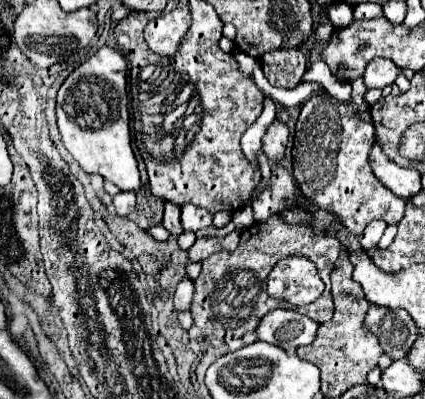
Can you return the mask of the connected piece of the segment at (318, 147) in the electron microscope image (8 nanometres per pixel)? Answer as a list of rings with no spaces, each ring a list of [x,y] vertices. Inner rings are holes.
[[[327,92],[313,94],[303,102],[293,142],[293,176],[307,198],[341,216],[345,228],[355,236],[359,236],[371,220],[397,224],[405,210],[405,200],[393,196],[393,192],[375,178],[369,166],[367,156],[373,142],[373,122],[357,118]]]

